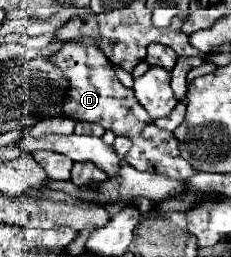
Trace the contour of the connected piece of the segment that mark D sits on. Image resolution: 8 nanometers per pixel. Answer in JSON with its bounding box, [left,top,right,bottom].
[51,37,195,179]

